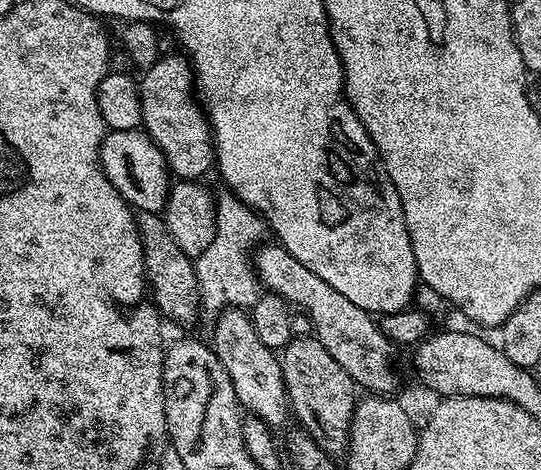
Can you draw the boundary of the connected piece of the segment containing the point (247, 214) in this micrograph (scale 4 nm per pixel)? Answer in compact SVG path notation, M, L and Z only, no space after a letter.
M223 190L215 200L215 237L205 254L194 257L199 302L204 313L218 314L224 308L250 310L259 301L261 285L249 257L264 239L265 221L247 204L242 204L230 190Z

